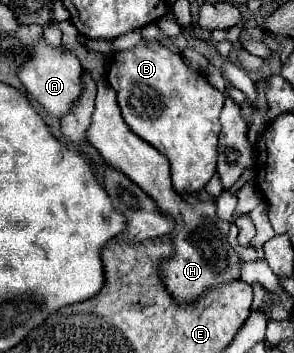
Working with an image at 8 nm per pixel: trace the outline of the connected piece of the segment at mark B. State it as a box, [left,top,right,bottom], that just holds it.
[107,42,225,194]

